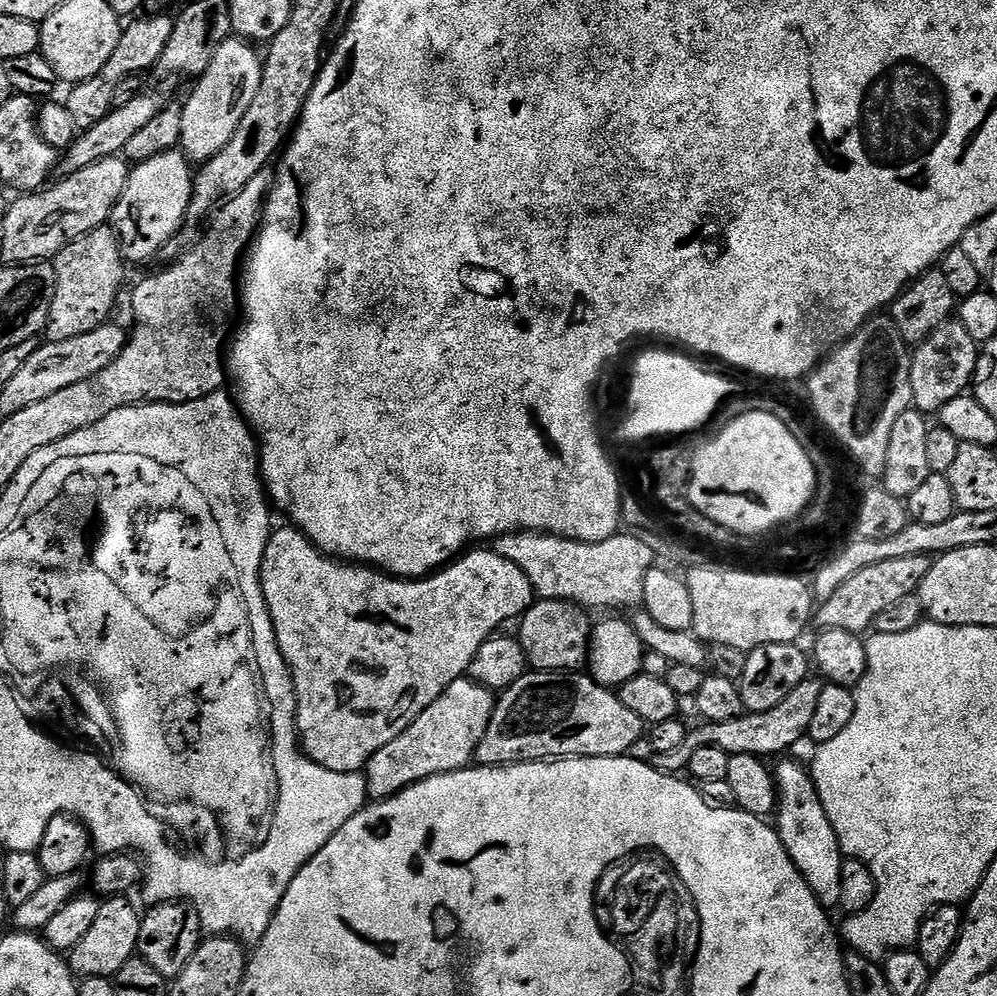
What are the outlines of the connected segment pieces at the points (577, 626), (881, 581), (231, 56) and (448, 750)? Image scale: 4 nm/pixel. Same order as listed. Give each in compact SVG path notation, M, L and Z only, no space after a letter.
M537 599L519 617L518 639L529 665L537 672L575 672L589 659L589 613L578 604Z
M915 556L914 558L890 558L890 562L874 562L874 566L866 566L866 570L858 570L854 578L846 578L830 598L826 598L815 609L815 623L820 623L821 629L850 630L864 634L875 625L878 614L882 610L894 606L894 602L913 595L919 589L926 574L930 574L933 557Z
M229 38L218 46L218 54L210 62L208 69L195 81L196 89L182 104L182 138L179 147L192 162L203 162L214 158L222 146L234 138L234 130L242 122L258 86L262 82L261 53L255 52L253 45L243 38Z
M471 678L454 681L433 704L418 714L418 718L414 718L406 731L398 734L394 742L382 746L382 750L368 760L369 797L373 801L387 800L411 784L469 767L476 755L476 747L482 742L482 734L486 734L486 726L490 726L496 701L492 689L482 687Z

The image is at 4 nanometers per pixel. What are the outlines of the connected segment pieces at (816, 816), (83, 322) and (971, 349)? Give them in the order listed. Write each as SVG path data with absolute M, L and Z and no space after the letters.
M781 759L780 765L775 765L774 775L776 777L776 795L778 797L778 807L774 813L774 827L780 833L780 841L786 846L794 866L804 875L804 880L810 885L820 903L825 909L832 910L839 905L842 898L842 878L840 871L844 865L840 843L834 834L834 826L830 826L830 818L826 818L826 810L818 798L816 783L812 781L809 769L800 764L795 764L792 760Z
M111 226L90 230L82 238L70 242L54 257L56 293L50 306L46 336L54 342L90 334L98 326L109 323L116 295L124 284L126 261L120 249L120 238Z
M956 318L938 326L938 330L930 334L930 338L915 345L911 353L910 390L916 411L938 414L942 406L946 406L946 402L965 395L972 387L981 351L981 345L977 344L974 338L970 338L966 326Z

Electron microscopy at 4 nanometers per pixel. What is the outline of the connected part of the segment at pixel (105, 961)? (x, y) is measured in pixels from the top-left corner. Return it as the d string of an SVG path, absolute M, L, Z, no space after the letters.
M114 896L105 899L98 910L98 918L94 918L94 923L90 925L90 931L82 937L82 942L78 942L78 946L74 946L72 951L67 953L66 959L69 968L72 969L72 975L77 978L111 978L116 976L118 970L122 970L122 966L126 966L126 962L130 962L130 958L137 955L140 917L141 913L136 912L135 906L128 901L128 898Z

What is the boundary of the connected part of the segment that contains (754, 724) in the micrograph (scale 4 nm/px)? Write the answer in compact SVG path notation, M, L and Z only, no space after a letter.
M809 678L803 680L798 686L794 686L794 690L790 690L790 694L786 694L786 698L782 702L778 702L778 706L774 706L774 710L750 712L734 718L734 722L701 723L699 725L701 728L693 727L689 731L686 742L682 742L682 746L677 746L675 750L669 750L667 754L653 752L650 742L645 738L633 746L631 755L638 760L650 761L652 767L659 770L659 772L669 774L683 773L687 769L690 758L694 755L694 750L702 750L702 746L718 746L722 750L726 750L729 756L750 754L761 758L776 755L776 757L779 757L784 754L779 754L779 752L794 747L800 739L803 741L807 737L812 716L816 712L818 698L822 695L824 689L824 684L819 679L816 679L817 681L815 679Z

